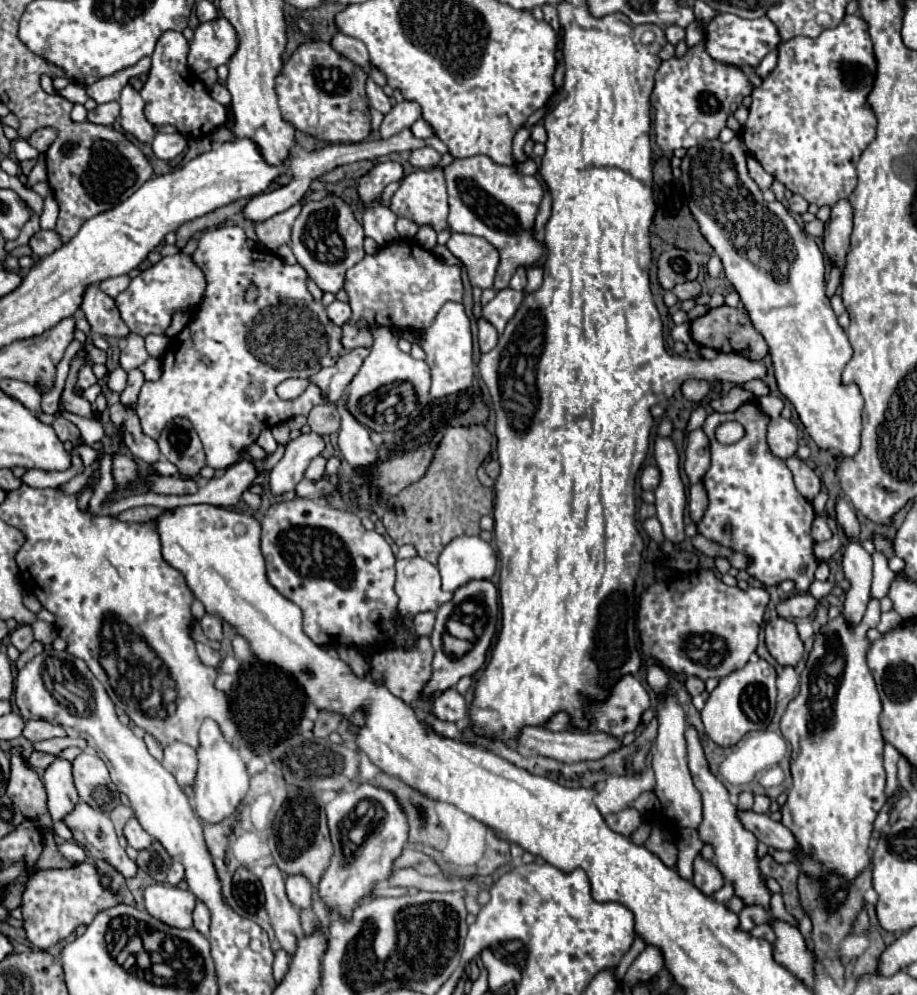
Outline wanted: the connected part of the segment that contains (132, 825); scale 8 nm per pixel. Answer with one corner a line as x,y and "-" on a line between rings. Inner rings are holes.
130,819
124,827
124,835
128,839
128,843
136,849
136,851
142,851
142,849
150,849
152,843
154,843
154,837
148,835
142,825
138,823
138,819

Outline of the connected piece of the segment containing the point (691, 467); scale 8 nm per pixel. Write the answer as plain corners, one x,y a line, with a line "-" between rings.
696,429
688,435
684,471
690,479
690,483
700,483
702,475
708,471
708,467
710,467
708,447
710,447
710,441
702,429

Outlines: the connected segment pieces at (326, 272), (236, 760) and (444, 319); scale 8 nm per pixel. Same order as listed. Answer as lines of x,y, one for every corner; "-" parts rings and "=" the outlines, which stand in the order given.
330,193
320,201
308,201
302,205
302,211
292,227
290,247
298,263
306,269
310,279
322,291
338,293
344,285
346,271
366,255
362,243
364,243
364,229
362,223
356,219
350,203
336,193
=
204,719
200,727
200,745
198,755
198,773
194,779
194,811
200,819
208,823
218,823
224,817
232,815
248,791
248,771
240,757
240,751
222,735
222,729
214,719
=
446,303
430,325
428,333
422,335
422,349
426,351
426,363
432,369
432,387
430,397
440,399
450,393
458,393
470,387
474,377
474,361
472,361
472,331
470,319
464,313
462,303

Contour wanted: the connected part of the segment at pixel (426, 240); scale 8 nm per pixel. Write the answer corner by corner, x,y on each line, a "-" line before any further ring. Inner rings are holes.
422,225
420,231
416,233
416,241
418,241
424,249
432,251
434,245
436,245
436,231
434,231
434,227
432,227
432,225

